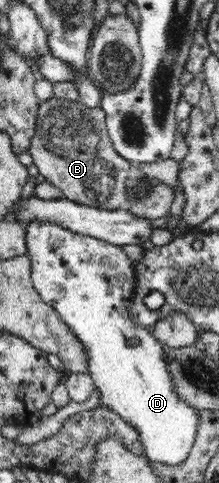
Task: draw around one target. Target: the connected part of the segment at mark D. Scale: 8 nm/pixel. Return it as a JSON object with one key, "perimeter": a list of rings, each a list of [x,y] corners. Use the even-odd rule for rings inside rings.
{"perimeter":[[[32,220],[32,222],[26,224],[25,245],[26,254],[30,259],[31,281],[34,289],[38,291],[38,295],[45,304],[48,304],[52,309],[56,310],[60,319],[70,328],[70,331],[76,336],[76,339],[80,341],[80,345],[85,351],[88,364],[87,373],[92,377],[95,390],[98,391],[99,394],[98,407],[110,409],[112,413],[116,413],[118,416],[122,417],[124,423],[132,426],[137,431],[140,441],[142,441],[143,456],[146,457],[150,464],[160,463],[160,465],[174,466],[183,463],[191,453],[194,441],[198,438],[200,430],[199,412],[201,409],[192,406],[190,402],[186,402],[183,398],[179,397],[175,382],[171,377],[172,371],[170,371],[170,367],[168,367],[167,347],[156,339],[154,327],[142,327],[142,325],[134,323],[134,319],[132,319],[132,310],[130,310],[130,306],[132,306],[132,302],[134,302],[134,298],[136,298],[136,286],[138,286],[136,262],[122,250],[121,246],[110,244],[99,238],[72,232],[67,228],[58,226],[55,222],[46,222],[45,220]]]}

